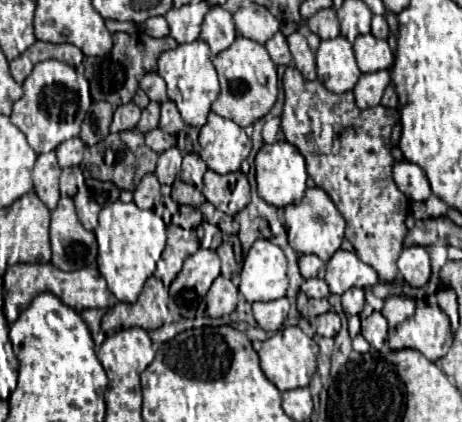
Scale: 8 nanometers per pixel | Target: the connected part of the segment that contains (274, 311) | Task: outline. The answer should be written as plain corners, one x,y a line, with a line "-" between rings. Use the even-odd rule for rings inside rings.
278,298
272,302
254,302
252,310
254,310
254,318
258,322
258,326
262,330
270,330
276,332
282,328
286,314
288,314
288,298

